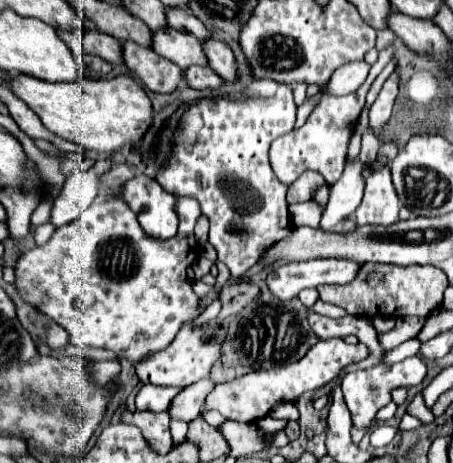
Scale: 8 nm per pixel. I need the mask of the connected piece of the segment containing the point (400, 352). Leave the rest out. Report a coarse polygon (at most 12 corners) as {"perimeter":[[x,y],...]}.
{"perimeter":[[417,338],[387,352],[385,364],[395,364],[417,354]]}

